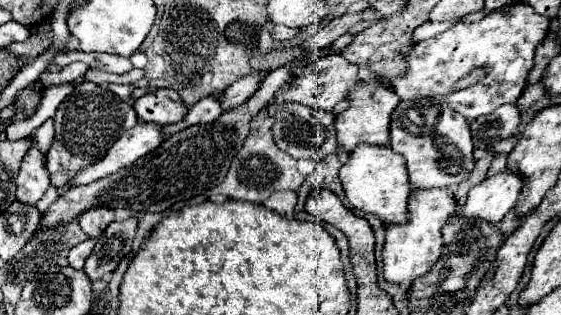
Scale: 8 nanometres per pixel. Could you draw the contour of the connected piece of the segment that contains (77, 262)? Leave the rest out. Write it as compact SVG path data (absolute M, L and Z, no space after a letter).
M86 239L86 241L78 243L78 245L68 253L68 263L70 263L72 269L82 269L82 267L84 267L84 261L86 261L86 257L90 255L94 243L96 243L96 239Z

